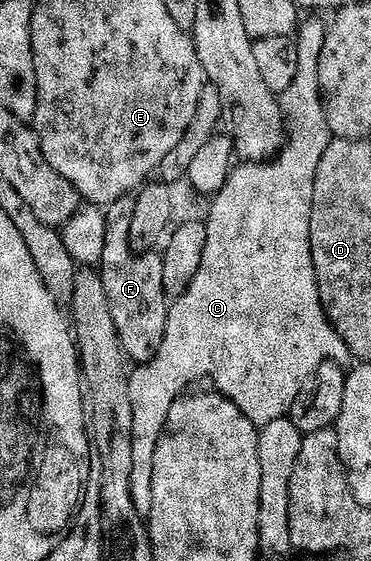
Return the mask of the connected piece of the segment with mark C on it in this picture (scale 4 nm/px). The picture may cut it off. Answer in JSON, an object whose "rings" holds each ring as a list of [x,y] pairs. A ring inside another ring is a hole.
{"rings":[[[318,20],[301,21],[296,33],[296,76],[288,85],[288,90],[280,93],[280,103],[282,105],[282,117],[286,123],[286,142],[282,145],[281,152],[272,160],[265,162],[242,162],[231,171],[230,177],[224,182],[220,191],[215,192],[210,204],[210,217],[205,217],[207,226],[207,242],[204,245],[203,258],[200,261],[200,270],[197,271],[191,285],[184,291],[184,294],[175,299],[170,306],[168,314],[168,326],[164,330],[164,342],[160,350],[156,350],[156,358],[152,358],[147,364],[141,365],[136,372],[136,459],[132,466],[132,494],[135,502],[138,503],[138,511],[149,513],[152,506],[152,494],[150,493],[150,475],[152,474],[152,462],[156,454],[158,440],[162,436],[162,428],[168,422],[168,410],[172,410],[175,400],[187,391],[189,384],[194,384],[197,380],[210,379],[215,389],[221,392],[240,410],[246,417],[256,425],[264,425],[268,422],[289,417],[290,407],[298,400],[298,395],[311,383],[312,377],[324,361],[331,360],[343,366],[350,366],[355,363],[354,356],[348,350],[344,338],[336,334],[336,330],[328,322],[328,318],[322,309],[320,302],[320,290],[316,282],[316,270],[312,266],[312,250],[310,249],[310,223],[312,222],[312,202],[314,201],[314,191],[316,190],[316,170],[320,166],[320,158],[324,158],[331,151],[330,127],[328,118],[324,114],[322,105],[322,95],[320,94],[320,50],[326,37],[327,25],[321,24]]]}

